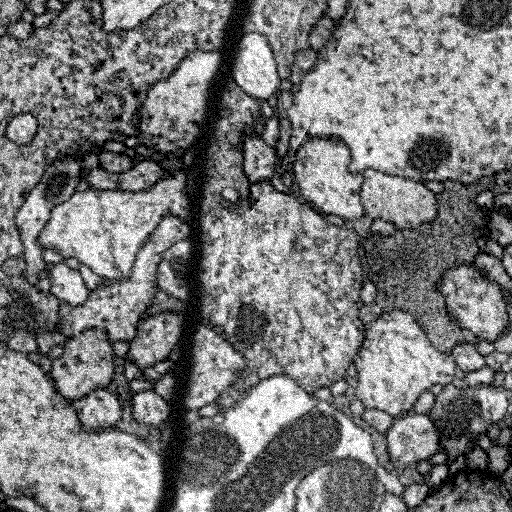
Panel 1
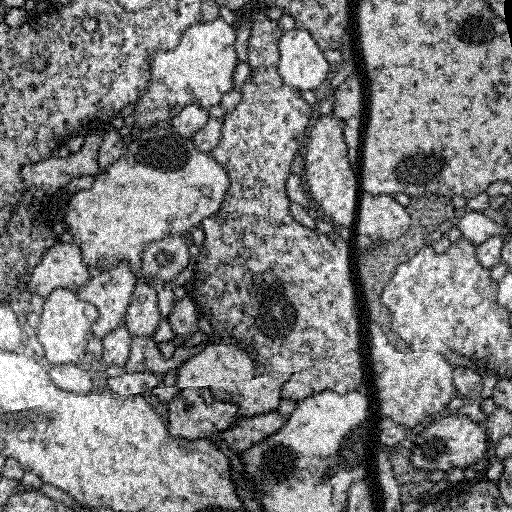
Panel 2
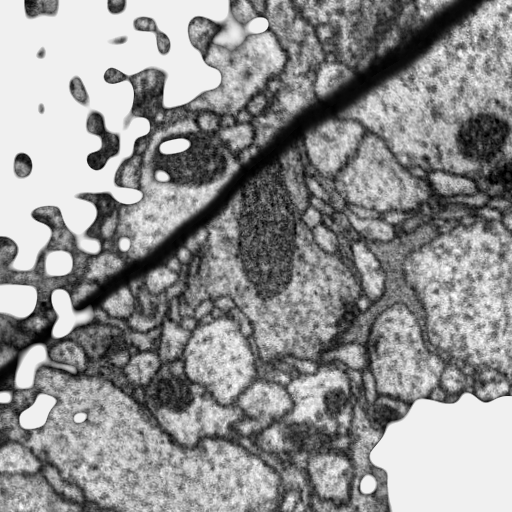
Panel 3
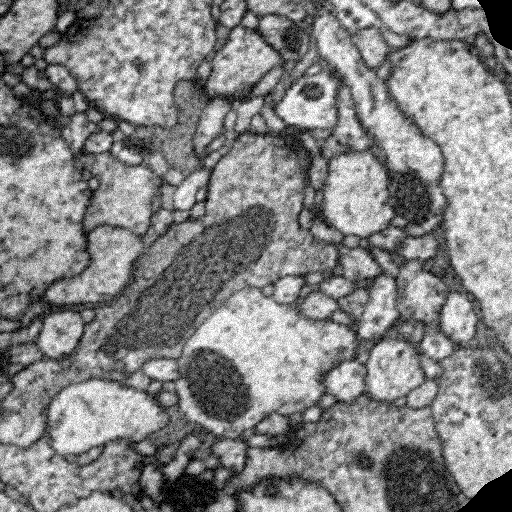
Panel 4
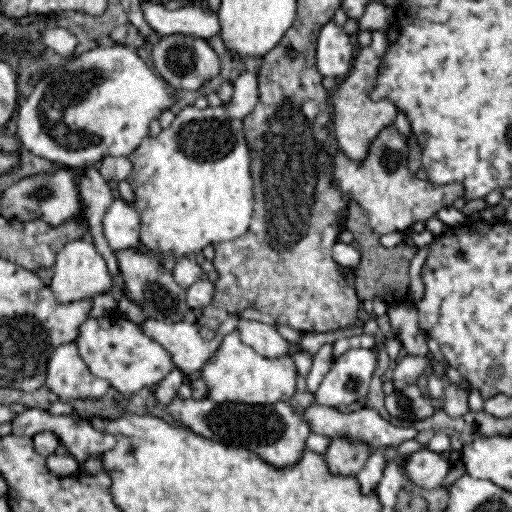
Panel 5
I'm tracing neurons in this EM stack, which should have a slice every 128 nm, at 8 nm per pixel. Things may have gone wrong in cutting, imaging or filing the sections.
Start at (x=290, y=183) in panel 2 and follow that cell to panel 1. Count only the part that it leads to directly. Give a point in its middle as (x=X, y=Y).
(x=259, y=157)

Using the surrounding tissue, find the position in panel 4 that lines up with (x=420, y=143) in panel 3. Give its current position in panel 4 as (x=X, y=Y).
(x=67, y=188)

